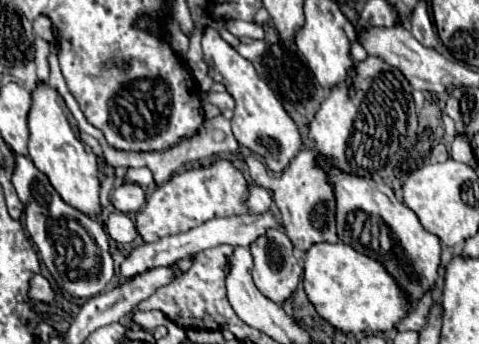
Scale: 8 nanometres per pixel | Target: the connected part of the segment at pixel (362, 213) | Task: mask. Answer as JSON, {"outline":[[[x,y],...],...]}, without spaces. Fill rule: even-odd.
{"outline":[[[318,156],[318,166],[324,168],[328,182],[336,196],[336,226],[338,238],[352,246],[354,250],[376,258],[386,264],[386,270],[406,288],[412,302],[418,302],[422,294],[434,286],[436,272],[440,264],[440,240],[438,236],[424,230],[418,216],[396,200],[390,186],[384,182],[374,182],[372,178],[362,178],[350,172],[342,172],[330,156]],[[376,226],[376,240],[374,240]]]}

